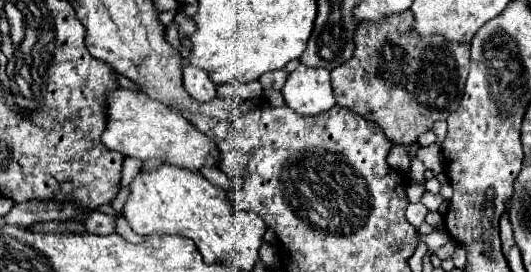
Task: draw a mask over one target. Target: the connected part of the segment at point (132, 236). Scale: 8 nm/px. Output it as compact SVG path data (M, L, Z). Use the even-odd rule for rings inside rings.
M123 215L117 217L117 233L119 233L123 239L127 239L129 243L141 243L141 241L143 241L143 237L137 235L137 233L129 227L129 223L125 221Z

